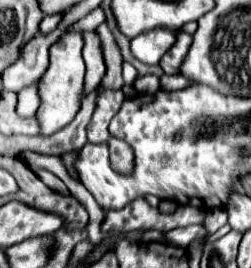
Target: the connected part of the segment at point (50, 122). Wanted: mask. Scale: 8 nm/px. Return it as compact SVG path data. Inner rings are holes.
M71 31L63 35L57 43L51 45L51 63L47 73L39 79L39 95L41 95L41 107L37 111L37 121L41 127L41 135L53 135L61 131L67 123L73 121L73 117L79 111L81 91L83 91L83 77L85 77L85 61L81 55L83 49L83 37L77 31Z

